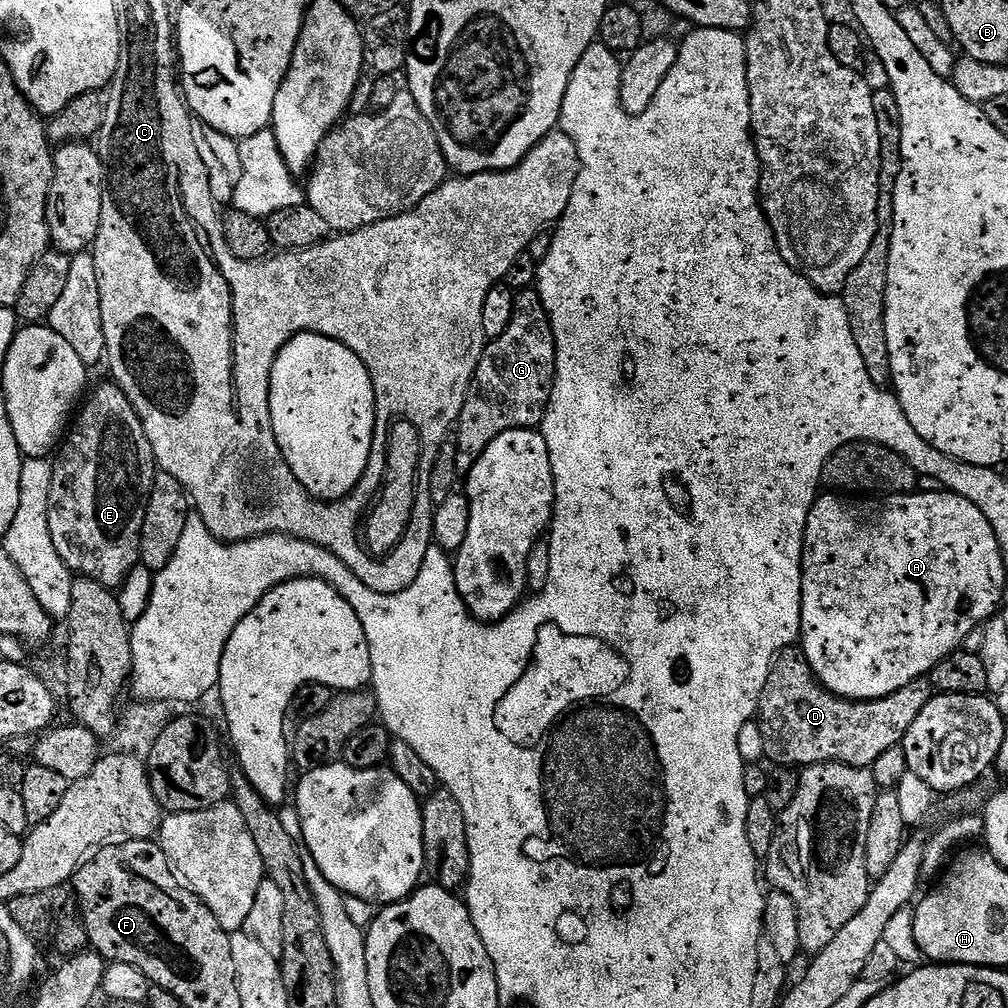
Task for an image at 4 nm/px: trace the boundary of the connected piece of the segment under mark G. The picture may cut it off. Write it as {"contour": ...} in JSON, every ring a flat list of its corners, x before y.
{"contour":[[529,287,516,292,510,326,485,347,472,379,460,419,454,429,454,468,467,474,482,458,486,446,515,428,539,429,556,381,556,335,539,291]]}

